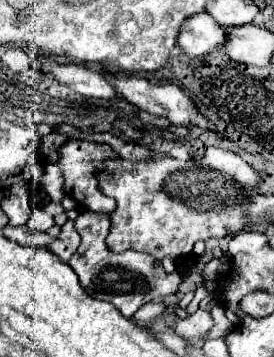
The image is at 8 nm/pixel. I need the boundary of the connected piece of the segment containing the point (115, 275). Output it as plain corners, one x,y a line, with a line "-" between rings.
82,212
74,220
74,228
80,232
80,246
74,256
68,260
70,268
78,274
80,286
96,300
104,300
114,304
124,318
132,318
134,312
152,300
162,300
168,294
174,294
180,284
178,272
166,272
156,260
144,252
126,250
122,254
112,252
106,246
106,236
110,232
110,216
98,212

